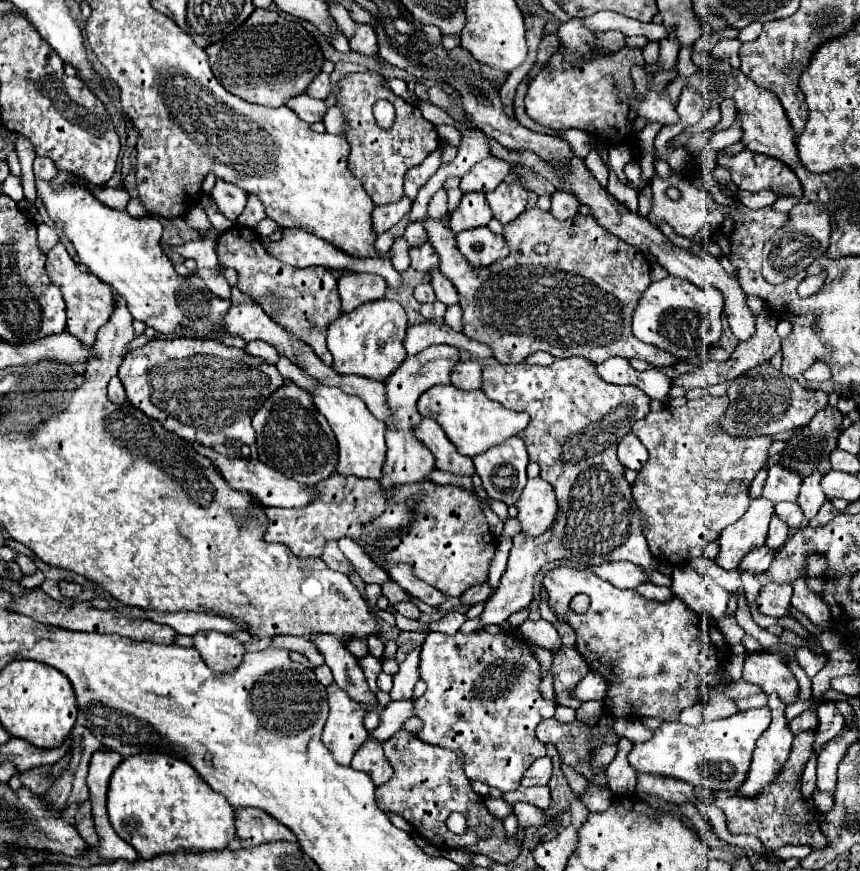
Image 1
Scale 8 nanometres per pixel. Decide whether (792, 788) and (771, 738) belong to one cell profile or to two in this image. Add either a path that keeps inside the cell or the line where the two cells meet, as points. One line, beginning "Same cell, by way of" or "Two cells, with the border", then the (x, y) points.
Two cells, with the border (769, 784), (771, 780), (775, 779), (775, 774), (779, 771), (779, 768), (782, 768), (783, 762), (786, 762), (786, 759), (790, 756), (793, 740)

